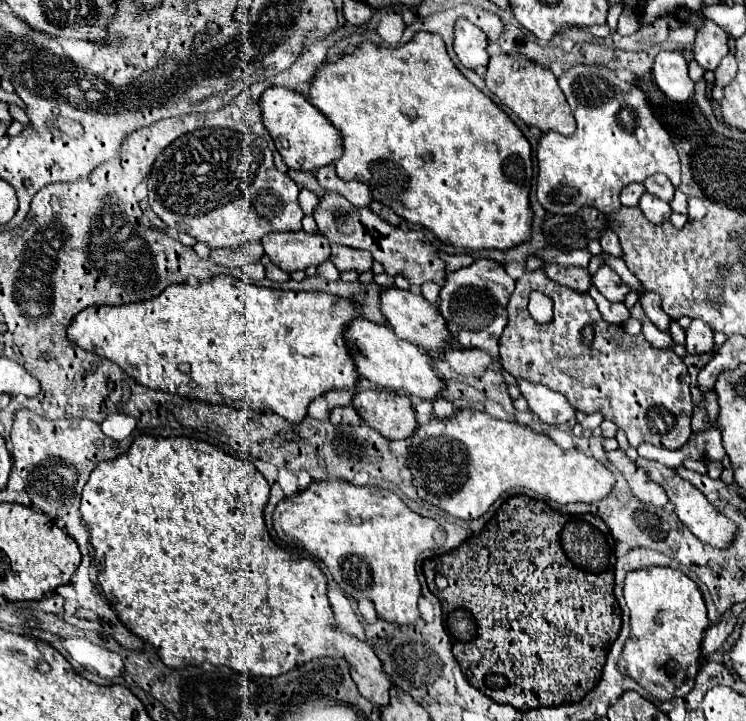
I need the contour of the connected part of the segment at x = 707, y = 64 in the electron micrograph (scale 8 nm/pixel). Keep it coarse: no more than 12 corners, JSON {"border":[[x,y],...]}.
{"border":[[714,22],[696,32],[694,56],[704,70],[716,70],[728,54],[728,36]]}

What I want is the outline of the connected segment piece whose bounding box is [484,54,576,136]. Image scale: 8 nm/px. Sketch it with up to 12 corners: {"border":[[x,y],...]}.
{"border":[[492,56],[486,86],[528,126],[570,136],[576,120],[548,68]]}

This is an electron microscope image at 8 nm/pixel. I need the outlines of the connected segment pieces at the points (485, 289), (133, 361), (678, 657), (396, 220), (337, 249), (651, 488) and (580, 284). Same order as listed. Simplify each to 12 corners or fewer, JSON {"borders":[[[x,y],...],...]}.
{"borders":[[[496,260],[450,272],[440,314],[464,350],[498,360],[514,292]],[[214,276],[68,340],[140,384],[302,422],[354,388],[350,300]],[[684,572],[626,576],[632,680],[684,698],[710,628]],[[372,200],[370,208],[388,224],[400,224],[392,208]],[[332,244],[334,266],[340,272],[368,272],[372,254]],[[622,450],[606,452],[628,480],[632,494],[652,506],[666,506],[668,496]],[[544,264],[542,272],[556,284],[578,292],[590,288],[586,268]]]}

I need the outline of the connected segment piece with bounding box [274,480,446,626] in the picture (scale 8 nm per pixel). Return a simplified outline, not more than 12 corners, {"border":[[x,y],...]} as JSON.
{"border":[[338,480],[280,502],[282,542],[396,626],[446,538],[396,494]]}

